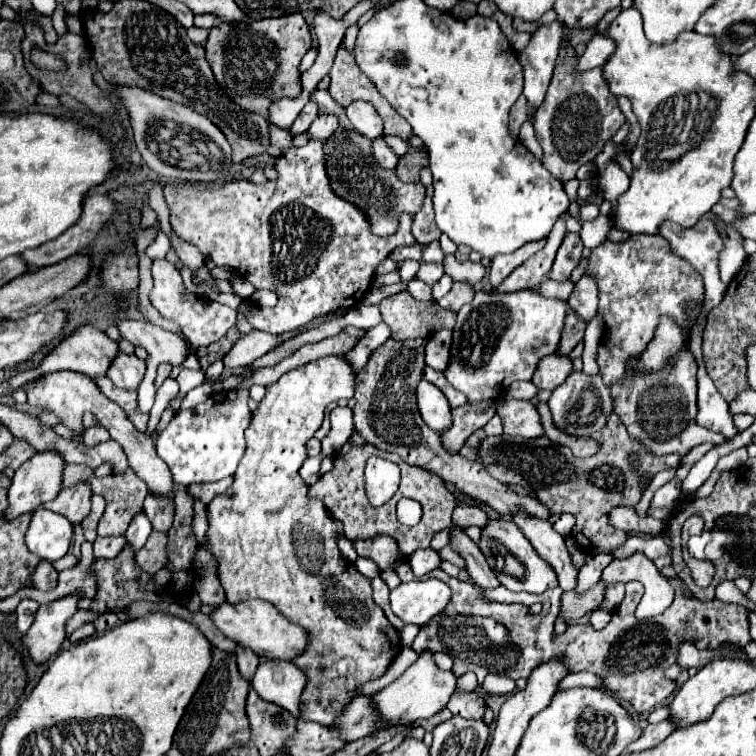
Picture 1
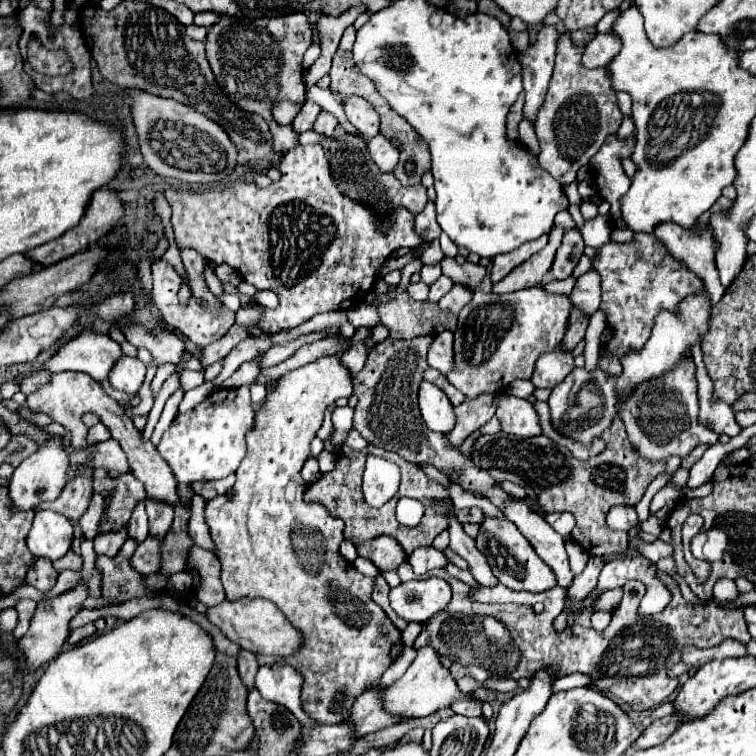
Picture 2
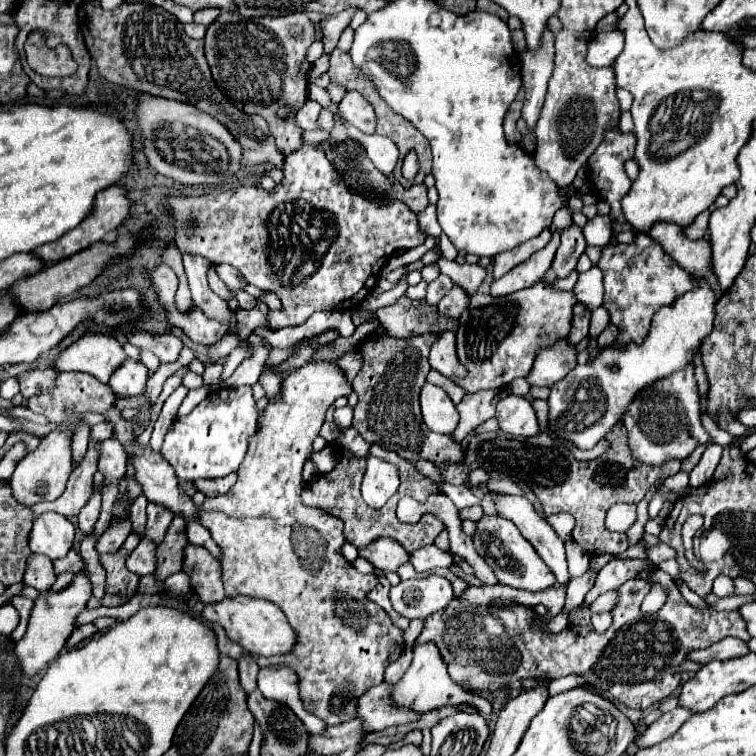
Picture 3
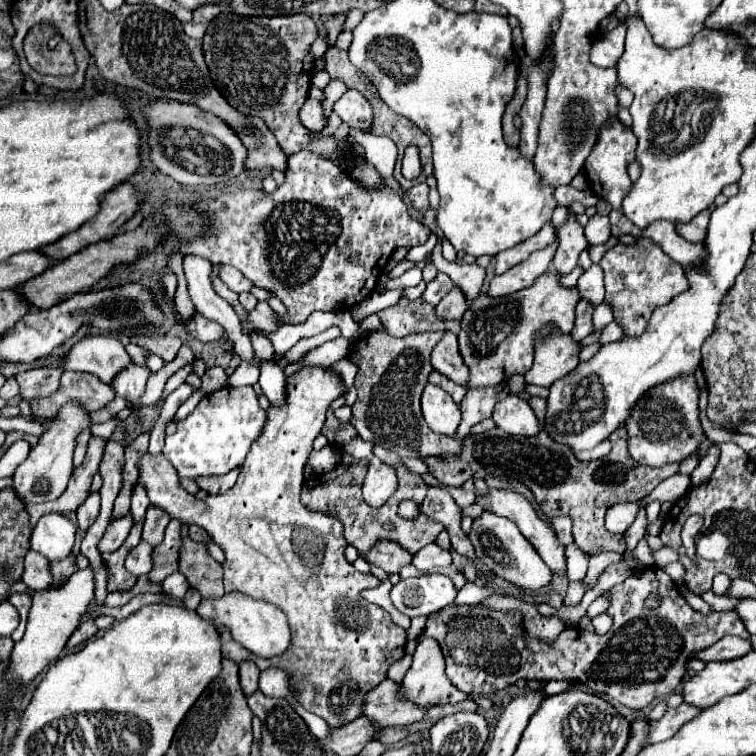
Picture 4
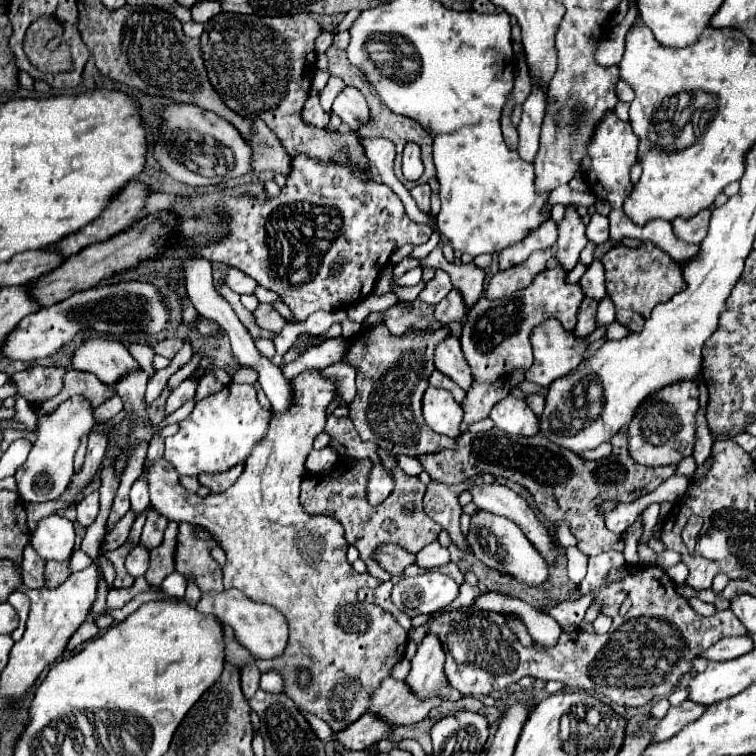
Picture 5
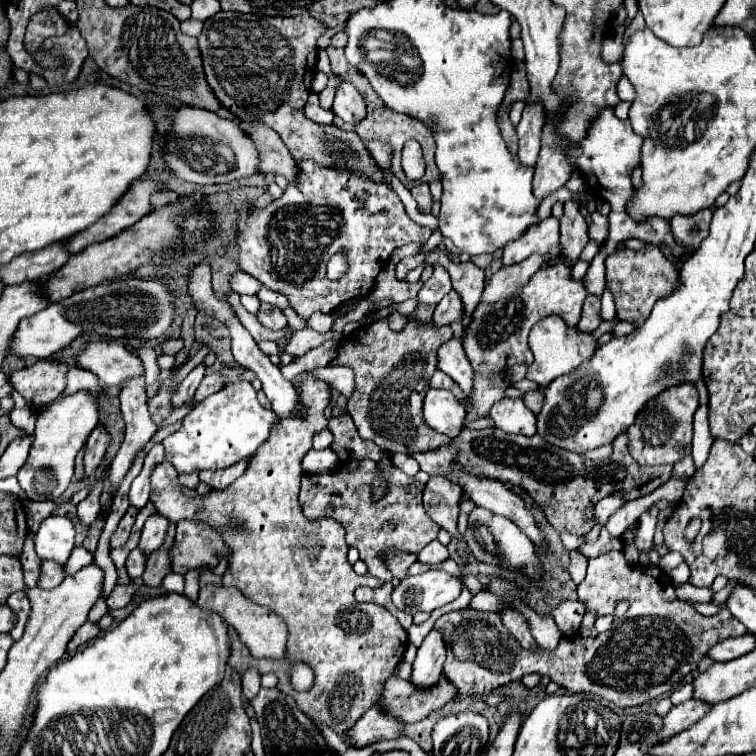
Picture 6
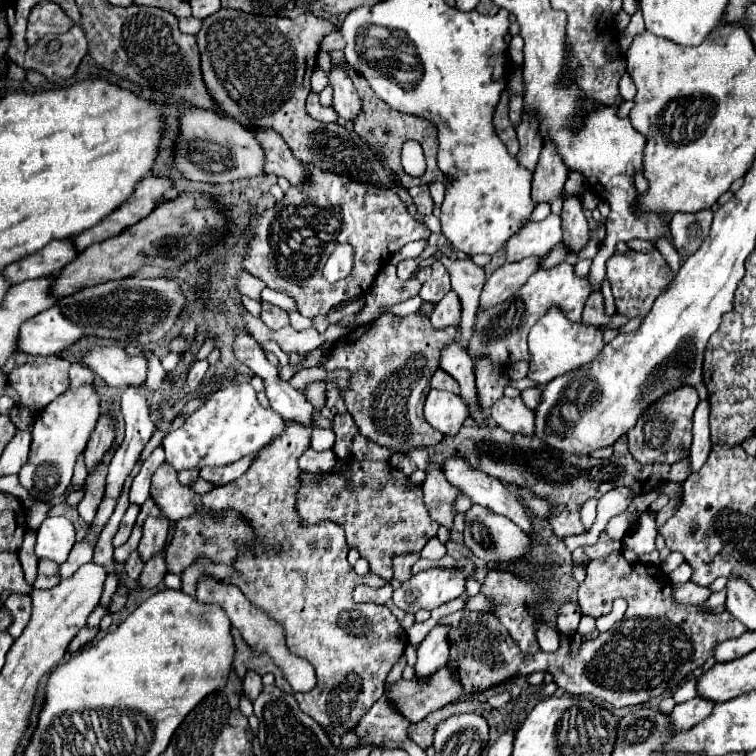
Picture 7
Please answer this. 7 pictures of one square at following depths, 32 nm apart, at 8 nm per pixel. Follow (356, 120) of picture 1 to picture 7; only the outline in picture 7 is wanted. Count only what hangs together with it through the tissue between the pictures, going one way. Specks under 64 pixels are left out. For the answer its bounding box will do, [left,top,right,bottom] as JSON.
[328,68,362,120]

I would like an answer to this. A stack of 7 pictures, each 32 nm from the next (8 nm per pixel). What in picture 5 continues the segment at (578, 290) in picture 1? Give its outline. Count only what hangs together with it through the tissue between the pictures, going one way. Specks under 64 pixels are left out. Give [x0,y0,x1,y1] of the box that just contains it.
[578,260,606,302]

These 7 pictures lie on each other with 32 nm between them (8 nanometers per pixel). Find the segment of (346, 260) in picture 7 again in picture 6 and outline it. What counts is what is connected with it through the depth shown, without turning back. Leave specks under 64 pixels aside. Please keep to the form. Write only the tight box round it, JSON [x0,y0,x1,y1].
[328,252,348,280]

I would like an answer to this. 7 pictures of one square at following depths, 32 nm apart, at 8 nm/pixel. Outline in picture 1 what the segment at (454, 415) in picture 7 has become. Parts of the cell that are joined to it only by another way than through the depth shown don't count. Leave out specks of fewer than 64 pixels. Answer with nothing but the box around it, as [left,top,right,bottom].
[416,380,450,432]

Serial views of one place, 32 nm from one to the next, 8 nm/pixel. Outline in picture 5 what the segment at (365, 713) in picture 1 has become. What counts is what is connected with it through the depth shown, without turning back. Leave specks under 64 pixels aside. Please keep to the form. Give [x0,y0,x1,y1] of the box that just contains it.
[368,678,442,724]

